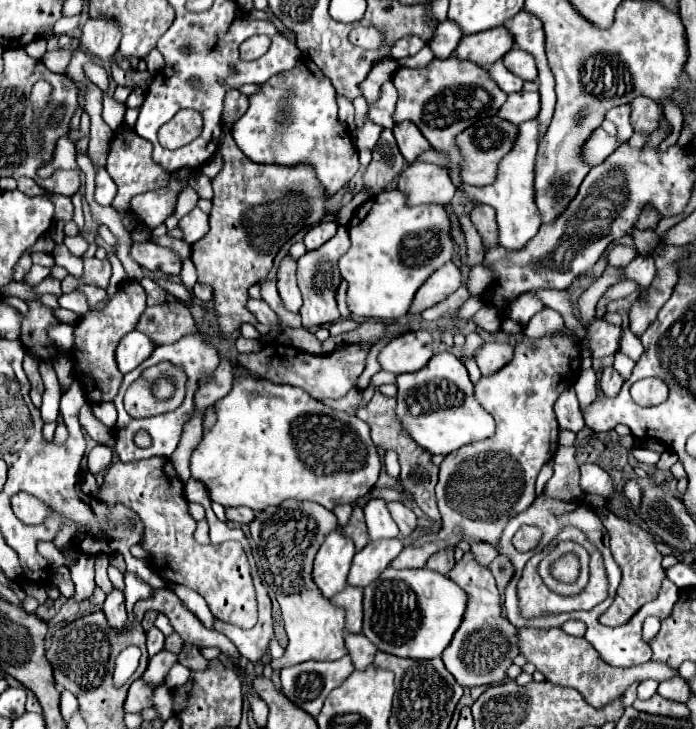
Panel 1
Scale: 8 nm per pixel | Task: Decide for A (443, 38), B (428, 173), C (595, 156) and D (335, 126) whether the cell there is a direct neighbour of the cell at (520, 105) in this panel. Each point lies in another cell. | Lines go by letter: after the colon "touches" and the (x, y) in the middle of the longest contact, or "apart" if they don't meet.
A: apart
B: apart
C: apart
D: apart

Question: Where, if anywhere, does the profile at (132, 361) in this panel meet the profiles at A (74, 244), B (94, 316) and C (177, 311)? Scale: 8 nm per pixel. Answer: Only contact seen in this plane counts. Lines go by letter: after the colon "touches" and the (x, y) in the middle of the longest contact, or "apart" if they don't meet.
A: apart
B: touches (116, 349)
C: touches (146, 335)

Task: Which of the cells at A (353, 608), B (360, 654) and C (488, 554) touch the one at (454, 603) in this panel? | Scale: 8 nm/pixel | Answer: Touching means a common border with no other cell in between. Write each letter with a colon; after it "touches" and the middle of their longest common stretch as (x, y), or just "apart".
A: touches (362, 610)
B: touches (370, 640)
C: apart

